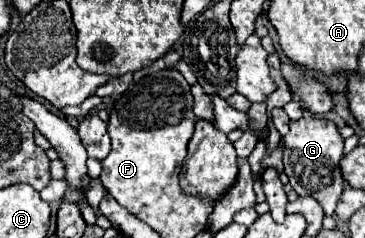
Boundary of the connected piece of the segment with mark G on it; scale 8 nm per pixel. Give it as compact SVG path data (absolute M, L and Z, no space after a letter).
M303 116L301 120L291 122L289 128L291 130L283 138L283 164L285 174L289 176L289 184L299 196L313 196L323 206L325 214L333 216L337 200L343 192L343 176L339 170L339 160L343 156L343 138L339 136L339 130L331 120L317 116Z

